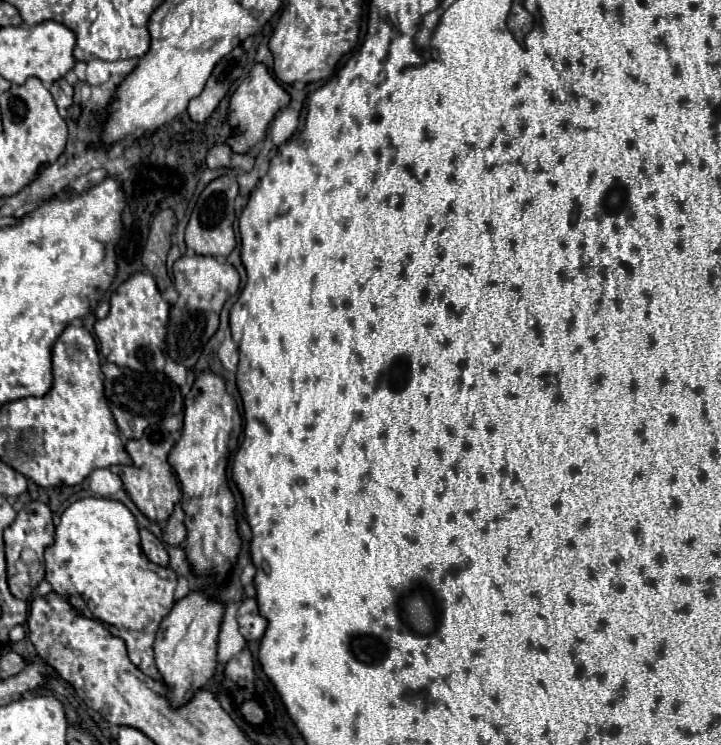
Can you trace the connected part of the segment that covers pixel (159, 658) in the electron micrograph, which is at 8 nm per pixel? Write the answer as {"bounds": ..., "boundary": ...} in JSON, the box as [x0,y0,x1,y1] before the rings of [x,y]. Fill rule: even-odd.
{"bounds":[154,592,224,708],"boundary":[[[194,592],[180,602],[174,604],[170,614],[162,620],[160,630],[156,634],[154,642],[154,654],[156,654],[156,668],[162,674],[162,682],[168,686],[168,702],[172,708],[182,708],[186,706],[194,692],[198,692],[216,672],[216,644],[218,644],[218,632],[220,632],[220,622],[222,622],[224,606],[218,602],[208,600],[204,594]]]}

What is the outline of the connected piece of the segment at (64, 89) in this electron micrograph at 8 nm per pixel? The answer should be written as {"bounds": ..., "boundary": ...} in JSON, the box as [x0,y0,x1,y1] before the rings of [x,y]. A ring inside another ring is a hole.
{"bounds":[50,78,72,114],"boundary":[[[62,78],[62,80],[56,80],[52,86],[50,86],[50,92],[52,92],[52,98],[58,106],[58,110],[64,114],[66,108],[72,104],[72,86]]]}

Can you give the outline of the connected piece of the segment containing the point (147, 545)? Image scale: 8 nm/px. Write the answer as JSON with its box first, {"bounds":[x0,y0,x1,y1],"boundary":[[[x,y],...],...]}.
{"bounds":[140,528,168,566],"boundary":[[[140,528],[140,538],[142,538],[142,550],[148,556],[148,560],[152,560],[160,566],[168,566],[168,552],[162,546],[162,542],[146,528]]]}

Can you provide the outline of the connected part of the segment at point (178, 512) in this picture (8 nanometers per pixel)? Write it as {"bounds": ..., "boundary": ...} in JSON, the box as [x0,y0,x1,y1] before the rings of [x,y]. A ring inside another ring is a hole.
{"bounds":[164,506,186,546],"boundary":[[[180,506],[174,508],[172,516],[166,522],[164,528],[164,542],[170,546],[182,546],[182,542],[186,540],[186,526],[184,526],[184,512]]]}

